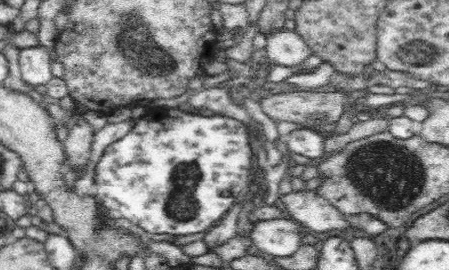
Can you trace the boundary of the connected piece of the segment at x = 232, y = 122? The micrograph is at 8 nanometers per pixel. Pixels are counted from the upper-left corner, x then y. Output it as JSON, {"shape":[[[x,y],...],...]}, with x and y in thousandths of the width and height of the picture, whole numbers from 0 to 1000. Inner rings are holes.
{"shape":[[[334,393],[283,500],[232,552],[214,619],[214,741],[245,793],[285,811],[325,863],[396,878],[450,863],[494,811],[552,685],[561,578],[550,470],[526,437]]]}

